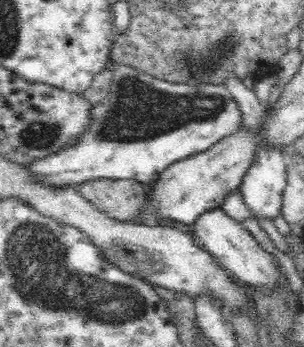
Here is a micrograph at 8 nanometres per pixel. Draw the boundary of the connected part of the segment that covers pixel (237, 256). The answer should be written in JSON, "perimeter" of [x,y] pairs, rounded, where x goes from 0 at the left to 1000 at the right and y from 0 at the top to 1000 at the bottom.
{"perimeter":[[[727,597],[674,605],[635,640],[641,666],[664,712],[691,729],[704,755],[734,775],[753,775],[803,816],[819,821],[891,818],[914,807],[918,772],[905,749],[852,709],[839,683],[773,631],[763,631]]]}

